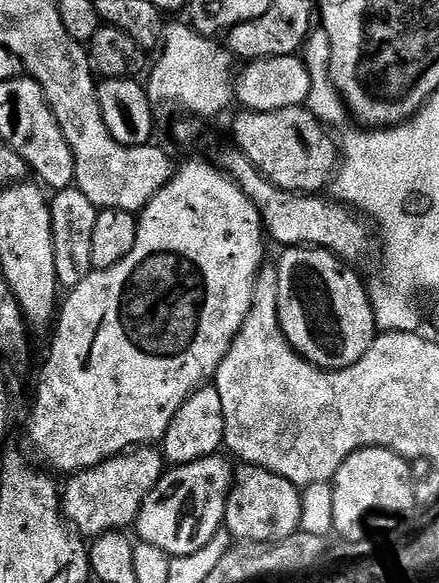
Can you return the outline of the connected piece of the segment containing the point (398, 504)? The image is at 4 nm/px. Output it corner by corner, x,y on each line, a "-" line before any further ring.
381,445
354,451
344,460
342,467
338,467
330,484
334,499
333,530
340,535
352,536
356,534
363,511
376,506
404,509
412,502
411,492
415,488
409,458
398,455
392,449
384,449

